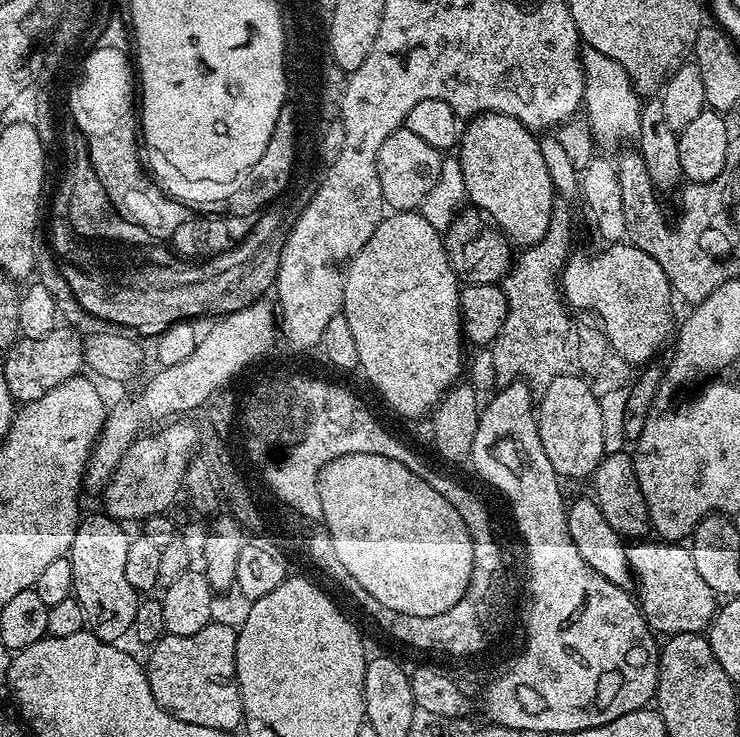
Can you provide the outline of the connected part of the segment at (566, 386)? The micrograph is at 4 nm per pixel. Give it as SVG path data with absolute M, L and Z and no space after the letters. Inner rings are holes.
M583 375L555 376L549 384L543 385L538 396L536 425L538 438L542 440L542 450L550 458L557 476L572 480L591 477L596 471L598 462L606 455L606 442L602 438L600 397Z

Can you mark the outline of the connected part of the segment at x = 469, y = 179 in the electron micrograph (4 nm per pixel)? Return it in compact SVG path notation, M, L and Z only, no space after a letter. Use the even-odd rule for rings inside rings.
M482 112L471 117L461 131L458 159L462 166L462 178L466 181L467 199L471 203L473 200L476 203L473 205L513 245L538 243L550 226L552 203L558 193L552 187L550 173L546 171L537 133L513 116L501 112Z

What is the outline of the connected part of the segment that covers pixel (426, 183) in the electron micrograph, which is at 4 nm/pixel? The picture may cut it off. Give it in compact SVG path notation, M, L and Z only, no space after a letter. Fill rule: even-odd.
M399 128L386 138L378 152L378 183L382 185L382 198L392 212L410 212L434 190L444 165L441 149L430 146L423 138L410 134L408 128Z

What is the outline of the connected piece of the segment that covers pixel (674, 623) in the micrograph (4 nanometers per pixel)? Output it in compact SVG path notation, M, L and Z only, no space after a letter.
M644 538L639 542L628 544L628 561L632 567L638 588L640 584L638 603L640 612L644 616L645 622L648 623L649 629L656 634L665 632L664 636L668 638L678 634L690 634L691 632L703 633L712 623L712 618L716 614L718 597L716 591L702 578L702 574L698 574L698 566L694 566L691 547L680 542L657 542L658 544L655 544L654 541L648 539Z

